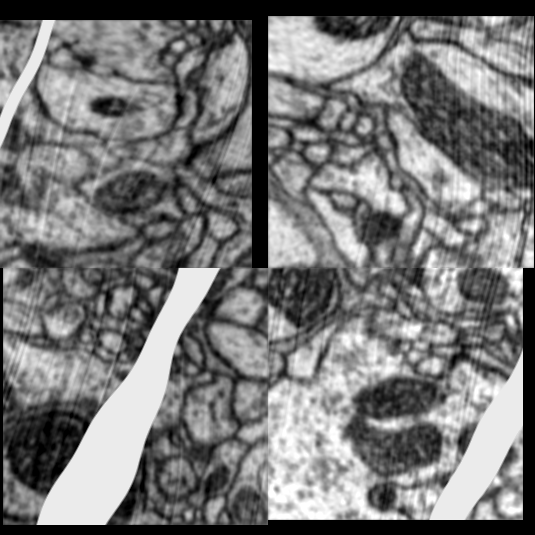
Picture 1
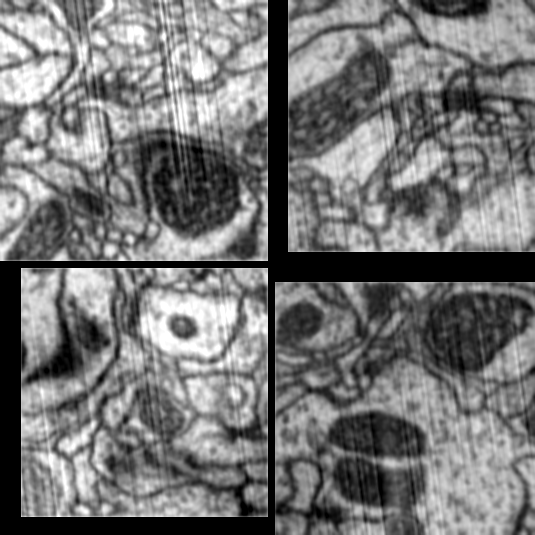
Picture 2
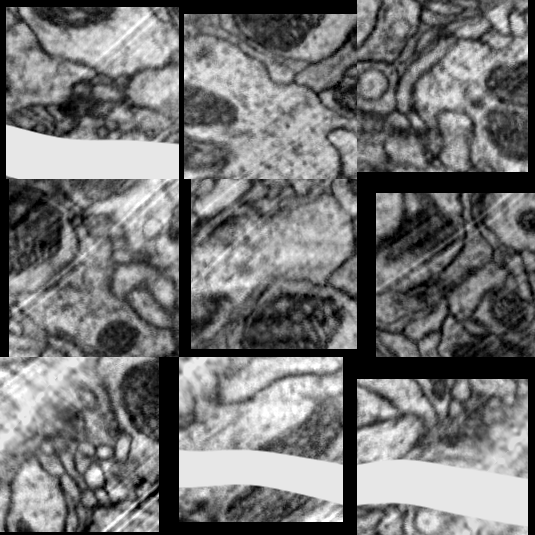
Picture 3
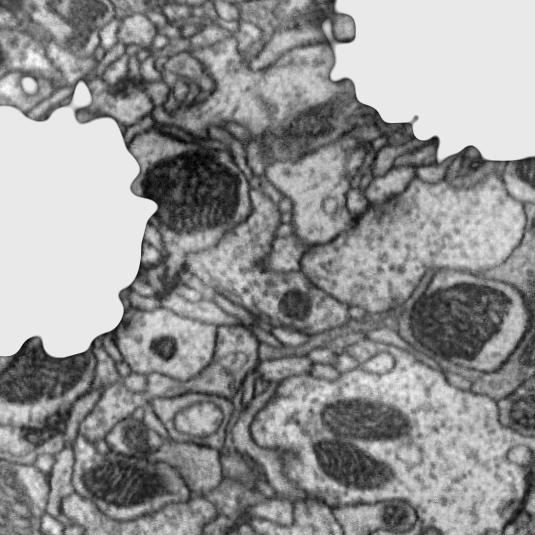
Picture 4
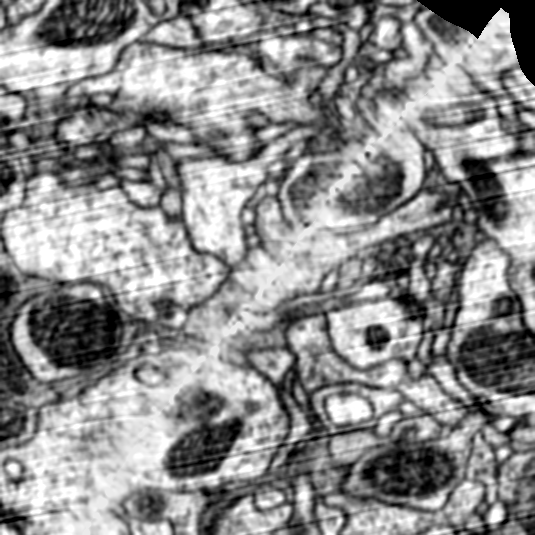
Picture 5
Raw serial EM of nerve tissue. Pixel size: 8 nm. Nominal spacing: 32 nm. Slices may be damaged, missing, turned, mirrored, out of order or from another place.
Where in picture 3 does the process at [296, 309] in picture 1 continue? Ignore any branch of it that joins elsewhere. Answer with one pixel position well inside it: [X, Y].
[311, 335]

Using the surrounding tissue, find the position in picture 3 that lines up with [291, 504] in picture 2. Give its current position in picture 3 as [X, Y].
[447, 159]

